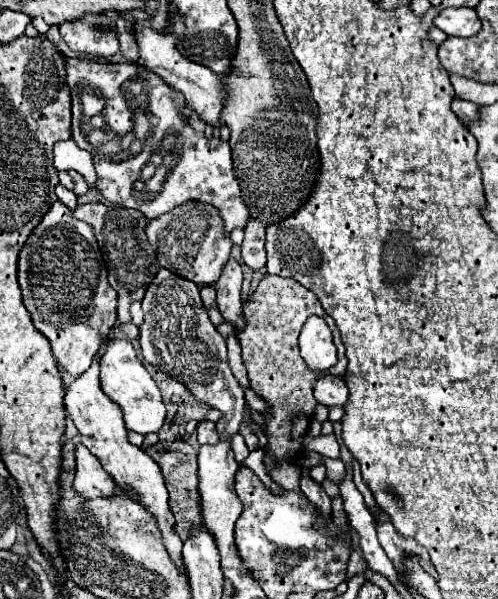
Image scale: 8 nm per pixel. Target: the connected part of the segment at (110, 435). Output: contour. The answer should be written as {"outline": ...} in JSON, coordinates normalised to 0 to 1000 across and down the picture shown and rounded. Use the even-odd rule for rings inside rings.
{"outline":[[[197,596],[189,599],[185,613],[165,623],[137,649],[133,649],[133,663],[129,663],[129,676],[133,686],[141,689],[157,723],[161,723],[161,736],[181,750],[185,760],[193,760],[209,780],[209,786],[217,793],[225,793],[225,800],[233,803],[233,813],[241,816],[261,816],[269,823],[269,833],[313,866],[321,890],[325,890],[325,907],[341,927],[345,937],[353,937],[357,953],[373,953],[369,940],[365,940],[365,900],[353,893],[349,886],[349,863],[341,856],[337,846],[337,820],[329,813],[329,796],[321,790],[321,780],[273,743],[265,743],[253,730],[253,710],[245,699],[245,683],[221,669],[209,653],[201,649],[197,639]]]}

